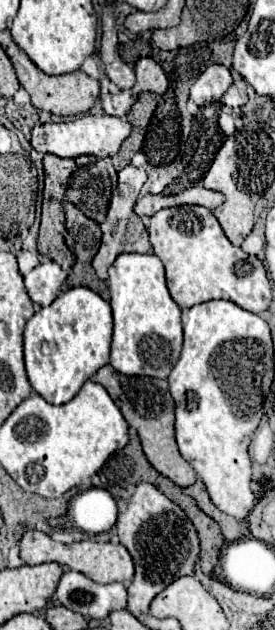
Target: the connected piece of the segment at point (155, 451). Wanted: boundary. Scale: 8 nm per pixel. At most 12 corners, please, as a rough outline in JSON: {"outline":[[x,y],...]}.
{"outline":[[122,376],[92,378],[136,428],[148,462],[180,488],[194,468],[174,440],[168,382]]}

